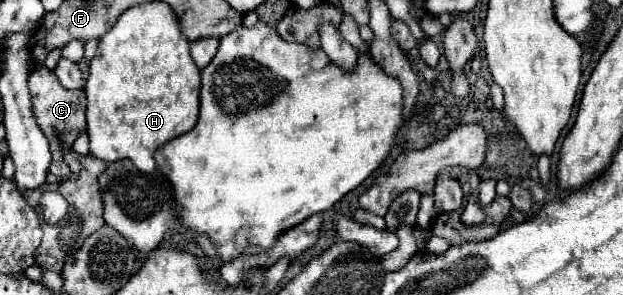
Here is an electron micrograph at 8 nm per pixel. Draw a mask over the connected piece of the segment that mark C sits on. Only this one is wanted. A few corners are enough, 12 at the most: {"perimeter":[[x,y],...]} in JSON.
{"perimeter":[[54,72],[28,77],[38,127],[52,151],[50,173],[68,179],[56,131],[86,129],[86,95]]}

